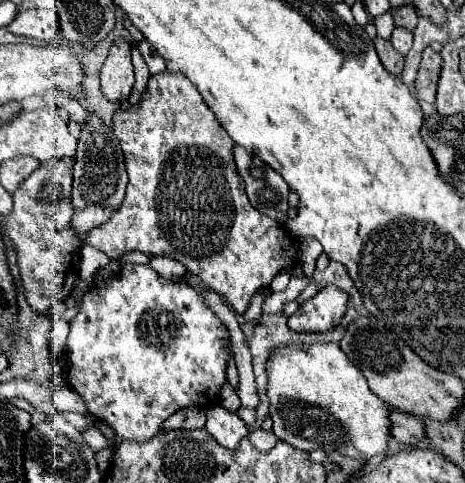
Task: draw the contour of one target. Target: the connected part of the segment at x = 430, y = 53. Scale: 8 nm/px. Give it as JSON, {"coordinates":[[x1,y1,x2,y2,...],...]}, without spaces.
{"coordinates":[[428,47,422,53,422,63,416,75,416,97,420,101,434,103,436,101,436,85,440,77,440,55]]}

